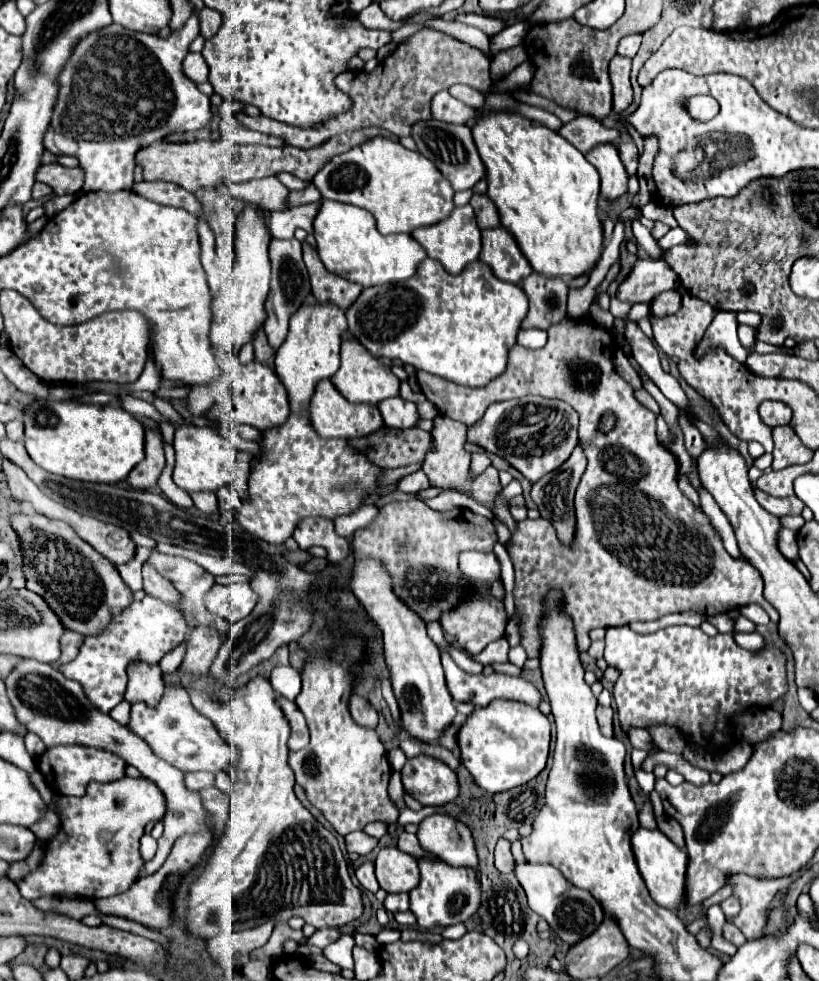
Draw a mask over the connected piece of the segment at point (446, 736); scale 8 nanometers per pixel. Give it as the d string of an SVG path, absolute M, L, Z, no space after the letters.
M456 702L456 710L457 714L455 716L455 719L453 721L453 724L448 727L443 733L441 734L439 738L439 744L446 747L447 749L451 750L457 747L457 734L469 716L469 714L466 714L462 712L462 710L470 710L470 714L474 710L474 705L471 704L470 702L463 702L463 703L458 703Z

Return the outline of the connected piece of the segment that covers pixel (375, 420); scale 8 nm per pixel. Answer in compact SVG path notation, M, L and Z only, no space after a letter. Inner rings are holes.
M321 380L315 388L315 394L309 404L309 416L311 424L323 438L345 438L353 440L359 436L369 436L371 432L377 432L383 428L383 416L379 416L379 408L373 404L351 404L347 402L339 390L331 384L331 380Z

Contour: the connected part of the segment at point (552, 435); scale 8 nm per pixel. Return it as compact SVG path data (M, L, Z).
M525 396L491 404L485 416L469 428L467 442L479 444L487 452L505 458L525 478L537 482L571 456L579 442L577 426L579 416L567 402L549 400L543 396Z

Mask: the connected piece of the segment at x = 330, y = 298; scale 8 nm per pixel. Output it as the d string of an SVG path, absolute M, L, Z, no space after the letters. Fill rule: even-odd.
M303 242L303 260L305 266L309 270L309 276L313 280L313 296L319 302L329 302L339 306L343 312L355 304L355 300L359 298L359 292L363 292L361 284L349 282L341 276L335 276L333 272L327 272L327 268L323 268L323 262L319 260L319 254L315 252L315 246Z

